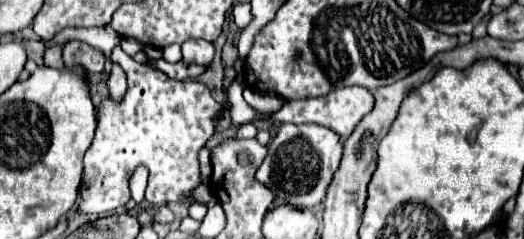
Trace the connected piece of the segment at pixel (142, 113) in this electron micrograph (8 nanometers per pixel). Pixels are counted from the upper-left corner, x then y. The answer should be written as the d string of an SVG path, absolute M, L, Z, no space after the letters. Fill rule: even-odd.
M117 47L117 61L121 63L123 71L127 73L127 91L121 101L111 97L103 99L97 105L97 131L93 145L85 153L83 159L83 181L81 181L81 201L77 211L79 213L95 213L97 215L111 215L117 207L123 207L129 201L129 179L133 171L143 165L149 169L149 183L145 191L145 199L153 205L175 203L179 197L191 189L195 189L199 179L199 163L197 153L213 135L213 115L219 115L221 105L211 97L209 89L197 81L175 81L167 77L163 71L149 67L147 63L137 63L123 49Z

